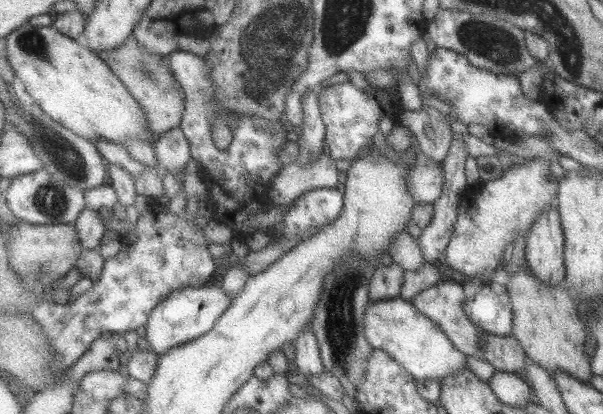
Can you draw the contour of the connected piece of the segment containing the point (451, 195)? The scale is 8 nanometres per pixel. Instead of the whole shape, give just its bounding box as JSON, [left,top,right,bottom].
[416,135,469,263]

